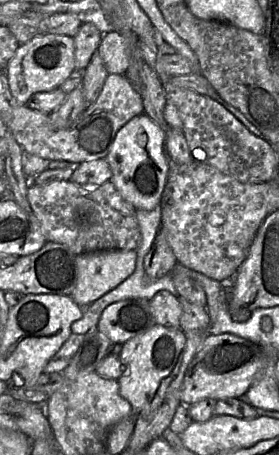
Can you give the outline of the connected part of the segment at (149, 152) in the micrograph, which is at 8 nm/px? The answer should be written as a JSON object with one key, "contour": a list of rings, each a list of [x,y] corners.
{"contour":[[[147,114],[133,117],[119,129],[106,160],[112,171],[111,181],[126,201],[136,209],[151,210],[159,206],[167,181],[169,158],[165,148],[165,131]]]}

